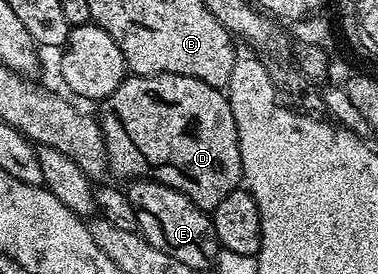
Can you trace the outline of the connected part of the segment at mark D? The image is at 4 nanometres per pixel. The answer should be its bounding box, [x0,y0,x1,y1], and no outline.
[100,74,243,213]

